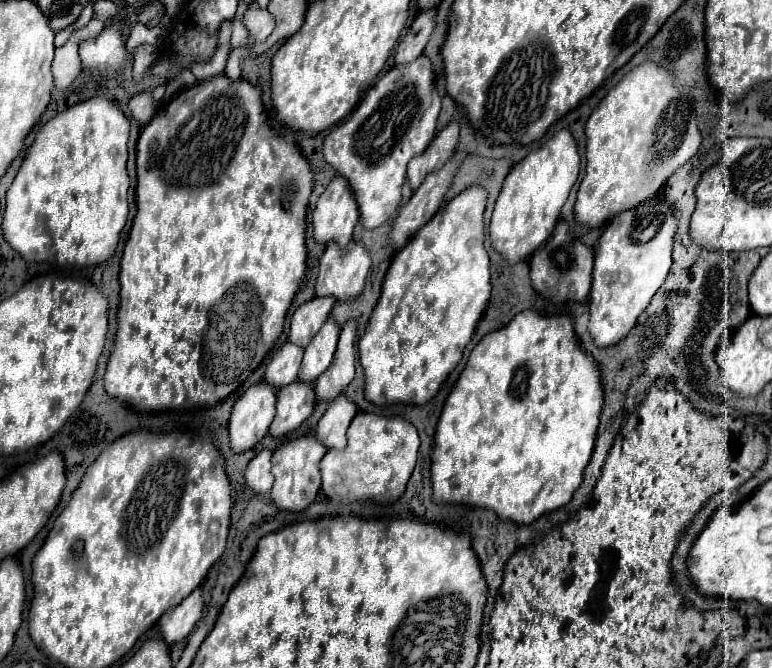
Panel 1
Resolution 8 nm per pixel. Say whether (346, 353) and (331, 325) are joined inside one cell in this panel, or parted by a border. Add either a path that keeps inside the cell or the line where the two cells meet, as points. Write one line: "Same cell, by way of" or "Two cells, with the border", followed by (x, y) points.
Two cells, with the border (313, 383), (316, 382), (320, 375), (325, 374), (326, 369), (333, 362), (341, 326)

